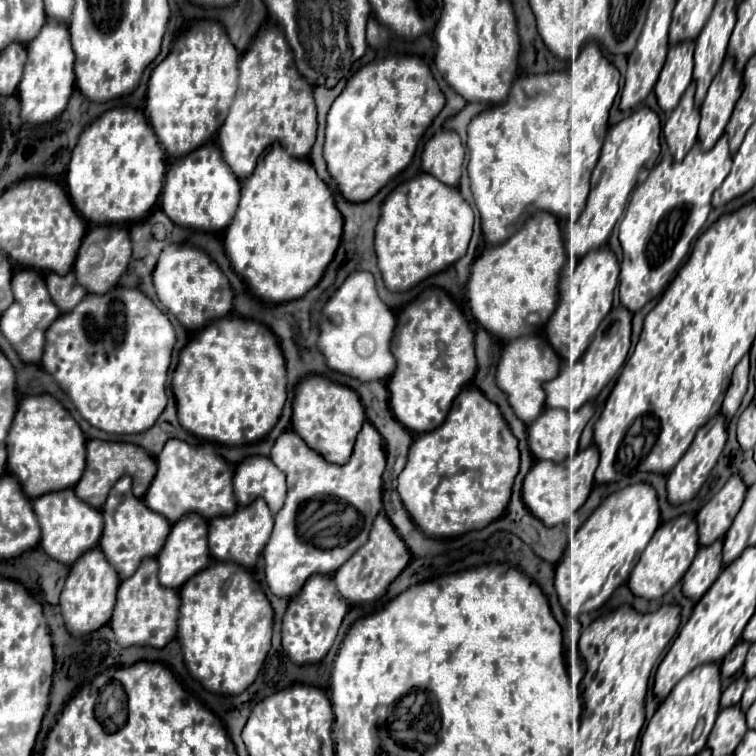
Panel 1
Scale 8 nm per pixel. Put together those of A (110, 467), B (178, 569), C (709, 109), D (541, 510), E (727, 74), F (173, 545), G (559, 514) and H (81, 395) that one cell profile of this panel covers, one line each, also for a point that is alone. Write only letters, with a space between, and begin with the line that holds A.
A
B F
C E
D G
H

